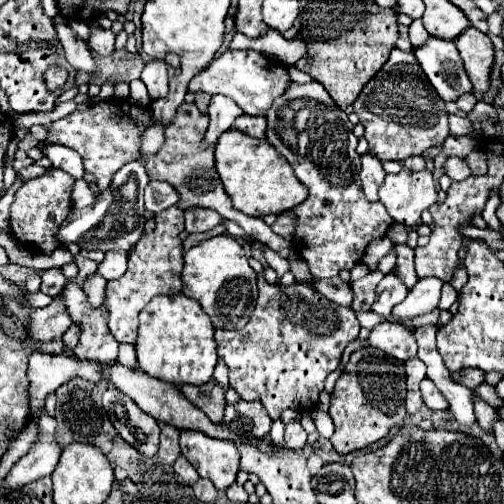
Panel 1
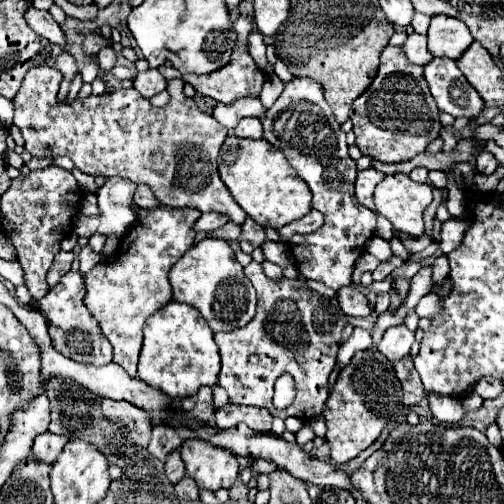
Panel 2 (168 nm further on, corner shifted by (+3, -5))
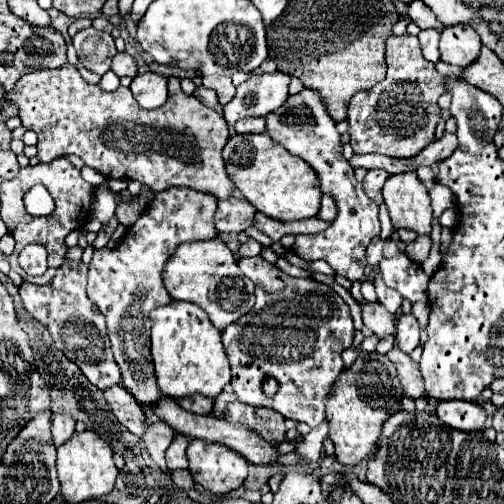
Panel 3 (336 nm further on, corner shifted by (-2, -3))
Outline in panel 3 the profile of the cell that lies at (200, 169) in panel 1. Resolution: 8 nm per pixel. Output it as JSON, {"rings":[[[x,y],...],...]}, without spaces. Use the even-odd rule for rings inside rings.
{"rings":[[[65,62],[57,70],[33,70],[21,76],[15,88],[5,92],[5,100],[17,106],[23,126],[37,134],[37,156],[41,162],[75,154],[105,178],[139,180],[153,192],[167,190],[169,186],[187,186],[211,192],[217,198],[229,198],[233,192],[233,182],[229,182],[221,156],[229,138],[229,126],[221,114],[203,106],[195,96],[187,96],[179,86],[179,78],[169,78],[169,98],[161,108],[143,110],[129,88],[121,86],[115,92],[105,92],[97,84],[87,84],[75,66]]]}

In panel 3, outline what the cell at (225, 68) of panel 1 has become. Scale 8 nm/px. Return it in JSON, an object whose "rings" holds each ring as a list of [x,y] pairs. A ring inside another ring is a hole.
{"rings":[[[216,74],[205,76],[205,78],[203,78],[203,86],[215,90],[221,104],[227,104],[235,95],[234,84],[229,76],[220,76]]]}

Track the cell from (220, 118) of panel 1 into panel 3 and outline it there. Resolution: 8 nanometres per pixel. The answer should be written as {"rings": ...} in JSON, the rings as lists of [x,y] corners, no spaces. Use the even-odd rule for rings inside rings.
{"rings":[[[283,72],[251,74],[247,82],[237,86],[235,98],[223,106],[223,116],[229,124],[235,124],[247,116],[267,116],[287,100],[287,86],[291,76]]]}

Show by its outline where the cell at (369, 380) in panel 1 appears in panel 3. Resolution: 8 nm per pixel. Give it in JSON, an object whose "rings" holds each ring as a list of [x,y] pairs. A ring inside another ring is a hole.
{"rings":[[[361,352],[359,358],[341,372],[329,398],[325,400],[325,412],[329,422],[329,438],[335,444],[335,458],[345,466],[355,466],[375,448],[385,418],[401,410],[401,384],[395,366],[387,356],[377,352]]]}

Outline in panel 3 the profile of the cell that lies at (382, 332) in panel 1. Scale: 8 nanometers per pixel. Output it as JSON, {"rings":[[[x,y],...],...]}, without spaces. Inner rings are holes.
{"rings":[[[401,314],[397,318],[397,342],[395,346],[405,354],[411,354],[419,344],[419,324],[413,314]]]}

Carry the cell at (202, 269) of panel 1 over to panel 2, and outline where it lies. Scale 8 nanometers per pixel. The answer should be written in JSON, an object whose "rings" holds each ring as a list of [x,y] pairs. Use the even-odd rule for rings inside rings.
{"rings":[[[202,240],[194,244],[178,262],[172,266],[170,284],[174,300],[192,304],[214,332],[230,332],[246,326],[256,314],[256,290],[238,264],[226,240]]]}

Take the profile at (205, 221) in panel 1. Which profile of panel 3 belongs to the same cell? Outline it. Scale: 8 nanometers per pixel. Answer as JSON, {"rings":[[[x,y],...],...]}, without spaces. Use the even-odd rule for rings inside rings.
{"rings":[[[231,196],[225,200],[219,200],[217,212],[215,212],[215,226],[219,232],[243,232],[253,226],[257,208],[247,202],[245,198]]]}

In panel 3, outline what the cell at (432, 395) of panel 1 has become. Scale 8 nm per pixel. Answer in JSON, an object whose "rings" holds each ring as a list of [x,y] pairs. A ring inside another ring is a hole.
{"rings":[[[439,402],[437,418],[455,430],[473,432],[485,428],[487,414],[483,406],[475,402]]]}

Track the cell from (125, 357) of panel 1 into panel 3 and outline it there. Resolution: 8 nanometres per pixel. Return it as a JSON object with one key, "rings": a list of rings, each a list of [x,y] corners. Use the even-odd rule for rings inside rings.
{"rings":[[[163,398],[159,404],[157,404],[157,410],[153,410],[153,414],[167,422],[175,432],[181,432],[189,438],[201,438],[201,440],[207,440],[207,442],[217,442],[217,444],[225,444],[227,448],[239,452],[241,456],[245,456],[251,464],[277,464],[277,458],[279,458],[279,452],[275,446],[271,446],[269,442],[265,442],[257,432],[253,432],[249,426],[245,424],[231,424],[227,420],[219,420],[215,416],[197,416],[197,414],[189,414],[187,410],[181,410],[181,406],[177,406],[177,402],[173,398]]]}

